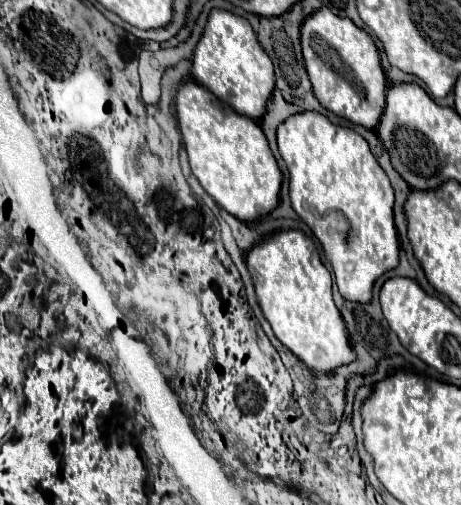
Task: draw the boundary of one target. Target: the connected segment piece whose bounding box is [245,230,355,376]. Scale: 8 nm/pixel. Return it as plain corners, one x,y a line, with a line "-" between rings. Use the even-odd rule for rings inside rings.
283,230
259,242
245,256
259,306
275,336
309,372
329,374
355,360
345,322
331,298
331,274
323,266
315,244
299,230

